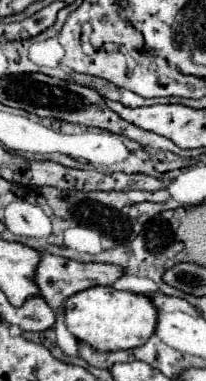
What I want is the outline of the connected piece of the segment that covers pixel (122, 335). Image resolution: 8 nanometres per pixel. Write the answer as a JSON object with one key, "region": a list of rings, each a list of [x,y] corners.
{"region":[[[95,286],[73,294],[65,300],[65,326],[79,340],[89,344],[93,350],[113,352],[113,350],[131,350],[143,346],[147,338],[155,332],[157,308],[151,298],[137,296],[131,292],[119,292],[111,286]]]}

